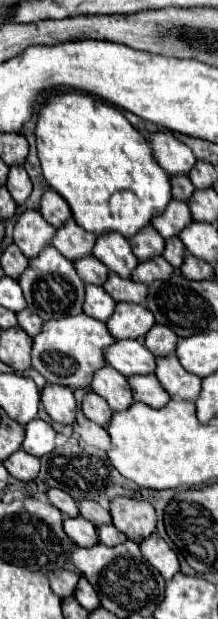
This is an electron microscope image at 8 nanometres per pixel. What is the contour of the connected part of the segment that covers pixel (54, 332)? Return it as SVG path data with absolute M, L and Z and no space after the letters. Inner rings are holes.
M85 314L65 316L61 320L49 320L43 324L41 332L31 338L31 366L47 380L57 382L67 388L89 388L91 378L97 368L105 366L103 348L113 344L115 338L109 334L105 322L93 320Z

